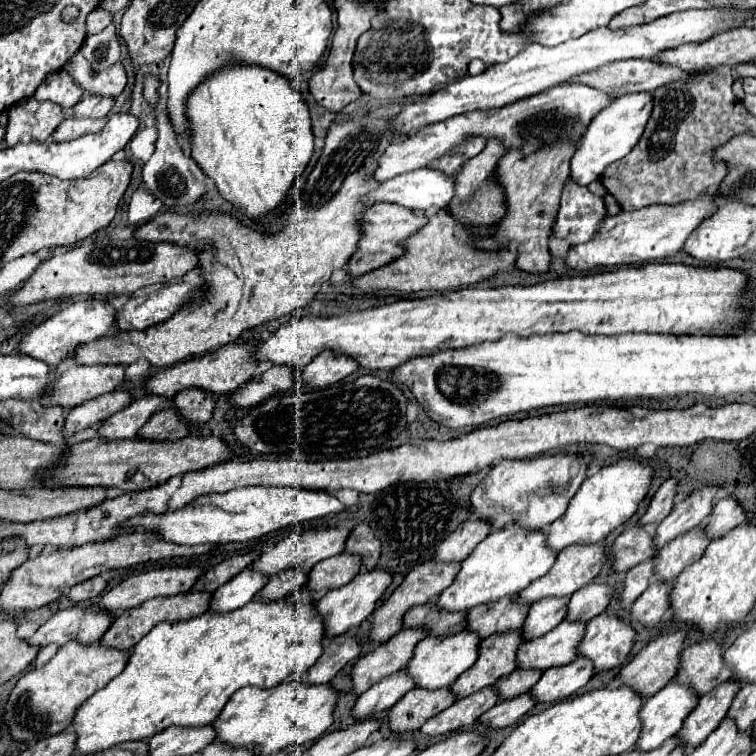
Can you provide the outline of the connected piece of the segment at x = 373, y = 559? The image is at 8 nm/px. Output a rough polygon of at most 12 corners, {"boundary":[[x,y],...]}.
{"boundary":[[355,526],[345,546],[349,554],[363,554],[363,566],[377,566],[379,538],[371,526]]}

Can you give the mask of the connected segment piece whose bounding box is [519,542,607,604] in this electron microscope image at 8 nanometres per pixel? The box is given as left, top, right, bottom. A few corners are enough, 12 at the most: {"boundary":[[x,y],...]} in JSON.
{"boundary":[[567,546],[543,578],[519,592],[533,604],[571,596],[593,582],[605,562],[599,546]]}

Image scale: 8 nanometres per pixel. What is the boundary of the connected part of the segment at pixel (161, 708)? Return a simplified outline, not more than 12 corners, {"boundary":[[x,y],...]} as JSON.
{"boundary":[[305,588],[157,624],[75,752],[211,724],[323,654]]}

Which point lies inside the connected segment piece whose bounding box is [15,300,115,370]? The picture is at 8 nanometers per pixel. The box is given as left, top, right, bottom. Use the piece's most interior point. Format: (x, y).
(56, 339)

